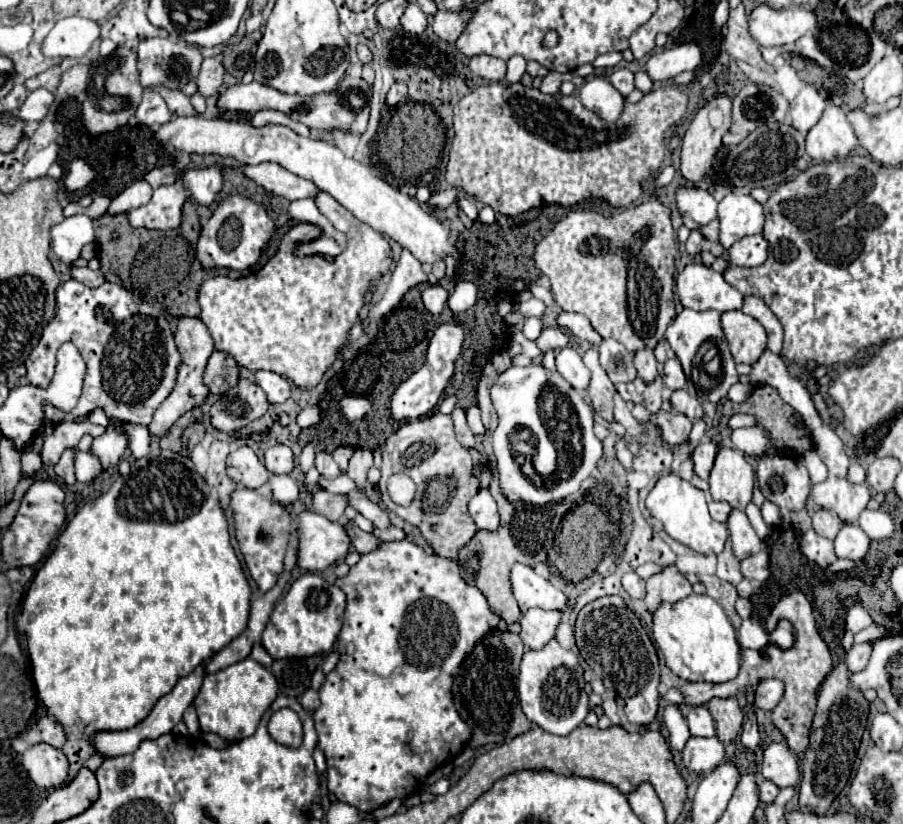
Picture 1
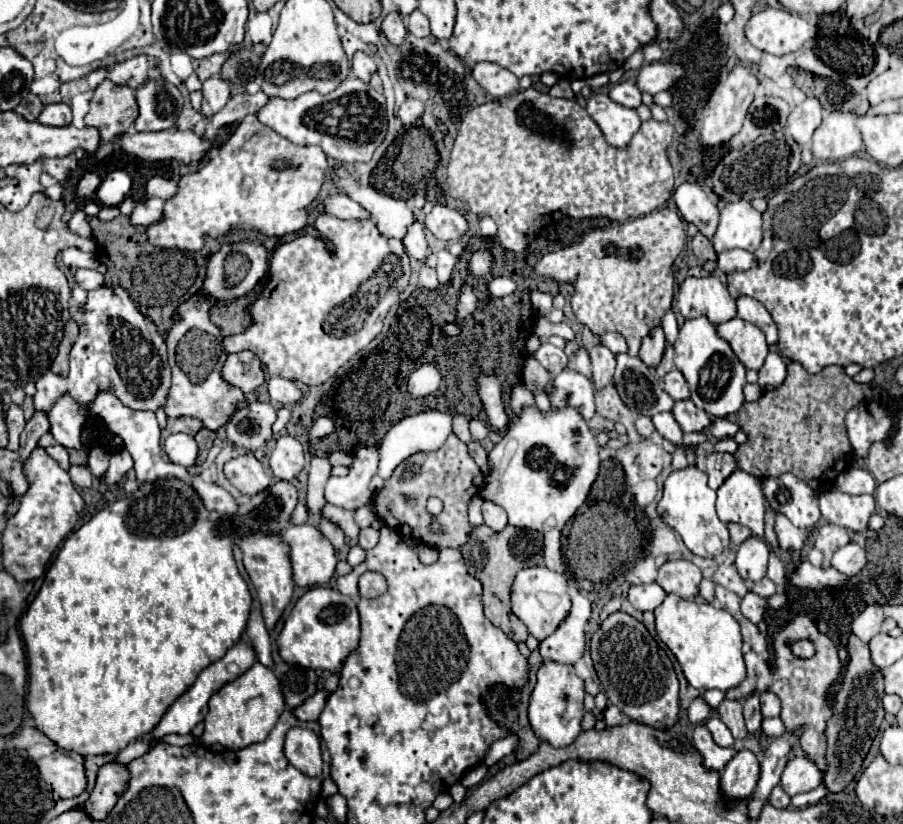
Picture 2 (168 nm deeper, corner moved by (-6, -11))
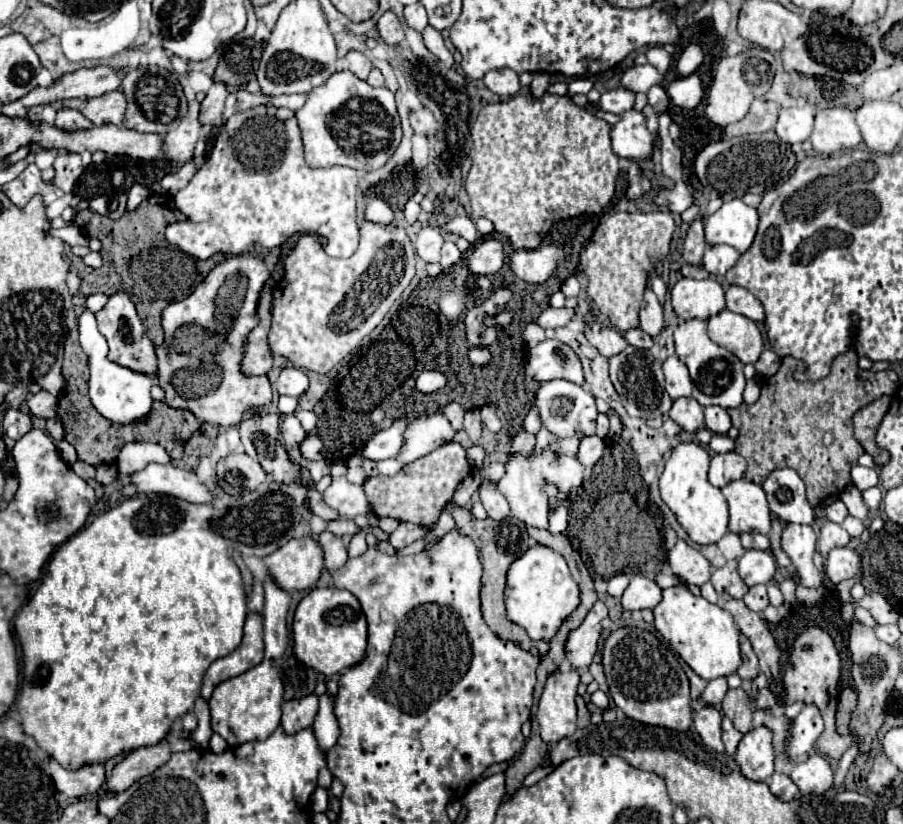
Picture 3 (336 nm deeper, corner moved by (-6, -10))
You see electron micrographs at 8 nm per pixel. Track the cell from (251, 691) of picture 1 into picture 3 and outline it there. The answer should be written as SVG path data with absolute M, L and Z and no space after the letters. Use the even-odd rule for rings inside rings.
M264 659L260 665L252 667L250 671L232 677L224 683L220 683L208 705L210 705L210 721L212 721L212 731L218 733L230 747L248 743L248 741L262 741L268 739L274 729L280 725L280 715L282 715L282 681L272 665L270 659Z

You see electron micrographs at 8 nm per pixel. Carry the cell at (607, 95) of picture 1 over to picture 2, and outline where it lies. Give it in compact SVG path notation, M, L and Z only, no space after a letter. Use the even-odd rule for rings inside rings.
M604 92L592 94L586 102L586 110L614 148L626 148L642 124L636 110L612 102Z

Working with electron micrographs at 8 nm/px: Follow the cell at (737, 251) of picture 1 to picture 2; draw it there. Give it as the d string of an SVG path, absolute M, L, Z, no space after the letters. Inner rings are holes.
M730 250L730 252L720 252L716 256L716 268L724 274L748 270L752 266L754 266L754 254L750 254L746 250Z

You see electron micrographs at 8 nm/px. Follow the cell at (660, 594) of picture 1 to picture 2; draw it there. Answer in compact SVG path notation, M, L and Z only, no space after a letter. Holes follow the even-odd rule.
M684 558L668 560L660 566L656 582L668 594L672 592L682 598L694 598L698 596L698 584L702 582L702 570Z

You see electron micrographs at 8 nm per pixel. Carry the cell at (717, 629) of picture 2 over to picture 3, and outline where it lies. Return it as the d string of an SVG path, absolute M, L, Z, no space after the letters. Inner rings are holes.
M684 581L678 587L664 589L662 595L662 601L654 607L654 625L658 633L670 641L672 649L692 667L692 671L706 681L736 673L742 665L742 657L738 643L740 631L734 617L718 605L708 603L704 597L688 593Z

